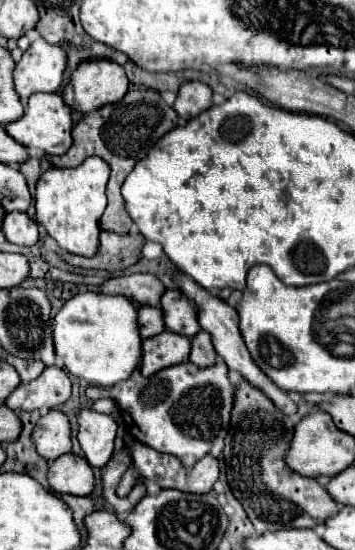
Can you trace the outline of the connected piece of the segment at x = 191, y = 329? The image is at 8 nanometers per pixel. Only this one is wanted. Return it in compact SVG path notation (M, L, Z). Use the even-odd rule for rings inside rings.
M168 289L162 295L160 307L164 311L166 329L170 329L174 333L180 333L180 335L186 335L190 339L200 331L198 309L196 309L194 301L188 299L182 291Z

